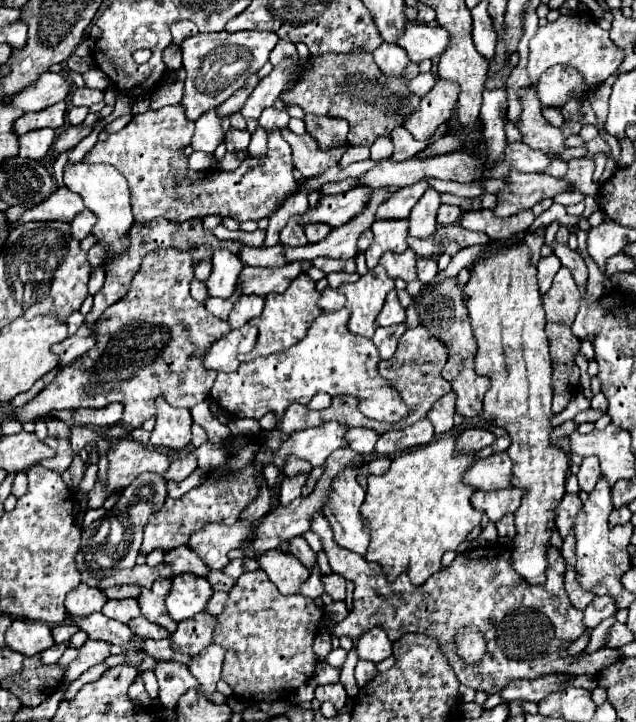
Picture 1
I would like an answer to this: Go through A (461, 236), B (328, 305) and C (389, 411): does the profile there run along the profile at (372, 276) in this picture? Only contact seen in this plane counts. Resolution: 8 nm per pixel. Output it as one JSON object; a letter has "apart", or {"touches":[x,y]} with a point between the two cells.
{"A":"apart","B":{"touches":[344,296]},"C":{"touches":[350,330]}}

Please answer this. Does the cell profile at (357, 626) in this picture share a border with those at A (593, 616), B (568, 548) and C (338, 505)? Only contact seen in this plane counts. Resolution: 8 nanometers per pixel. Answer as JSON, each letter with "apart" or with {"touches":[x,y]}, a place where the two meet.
{"A":{"touches":[583,623]},"B":{"touches":[562,556]},"C":{"touches":[336,540]}}

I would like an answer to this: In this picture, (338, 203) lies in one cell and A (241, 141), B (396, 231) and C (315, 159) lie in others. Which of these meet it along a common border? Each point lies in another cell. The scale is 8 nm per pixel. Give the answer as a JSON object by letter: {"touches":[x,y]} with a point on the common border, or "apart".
{"A":"apart","B":"apart","C":"apart"}

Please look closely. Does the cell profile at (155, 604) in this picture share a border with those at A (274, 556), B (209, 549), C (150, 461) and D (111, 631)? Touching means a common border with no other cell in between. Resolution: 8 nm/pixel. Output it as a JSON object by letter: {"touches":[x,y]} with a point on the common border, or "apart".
{"A":"apart","B":"apart","C":"apart","D":"apart"}

